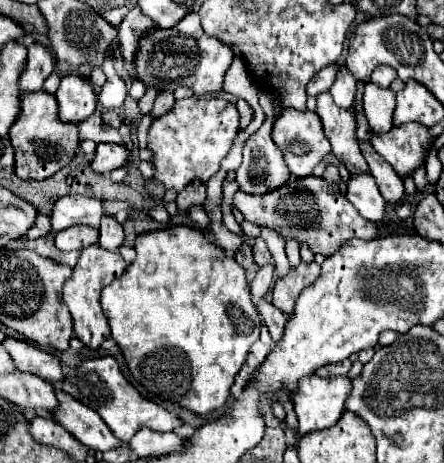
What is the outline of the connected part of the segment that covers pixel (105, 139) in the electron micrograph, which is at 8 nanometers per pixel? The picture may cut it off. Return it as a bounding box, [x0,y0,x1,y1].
[78,111,122,144]

